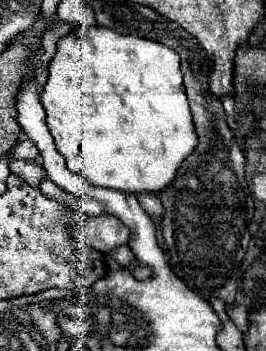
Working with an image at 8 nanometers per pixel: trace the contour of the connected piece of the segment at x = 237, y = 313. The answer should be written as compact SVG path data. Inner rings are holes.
M231 304L231 306L227 308L227 314L229 314L229 318L235 322L235 326L237 326L241 332L245 332L245 330L249 328L247 308L245 308L243 304Z

